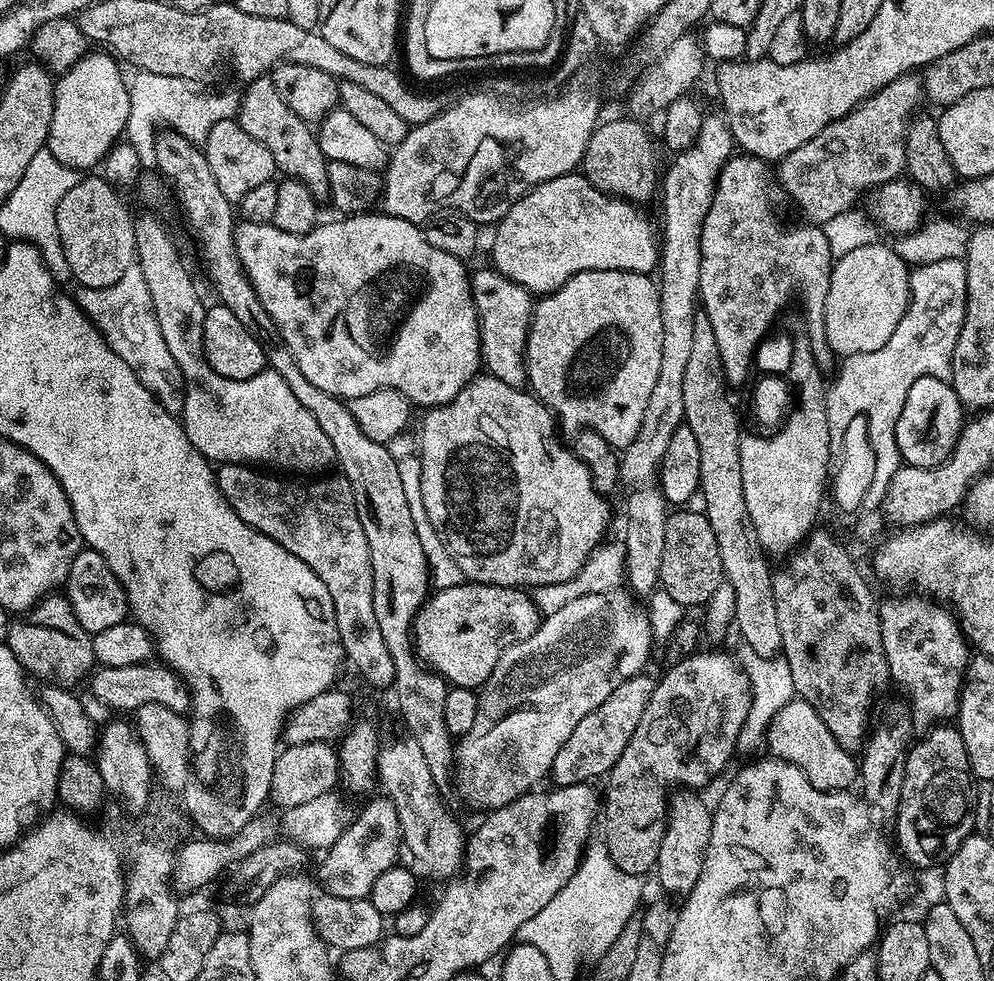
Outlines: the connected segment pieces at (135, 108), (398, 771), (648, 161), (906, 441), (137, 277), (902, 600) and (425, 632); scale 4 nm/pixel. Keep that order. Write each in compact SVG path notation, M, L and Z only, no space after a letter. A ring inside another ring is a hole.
M137 71L136 77L131 77L128 84L129 114L128 121L124 127L124 136L127 143L136 147L141 161L148 162L156 155L156 138L158 129L155 124L169 124L169 129L181 134L191 133L191 128L197 124L201 130L212 127L212 121L220 118L235 117L240 100L237 95L228 96L216 108L216 100L212 96L207 96L204 92L192 92L187 83L178 78L170 78L162 74L150 74L149 72ZM216 108L216 112L215 112Z
M402 736L402 739L387 744L388 741L376 753L376 775L383 795L395 805L403 847L424 864L432 875L442 878L441 880L453 879L463 867L464 849L467 847L466 832L463 832L459 822L446 808L439 794L440 786L434 782L430 766L412 737Z
M636 118L628 120L608 120L597 123L592 131L590 142L586 146L582 174L598 190L602 190L608 196L619 196L621 200L629 202L641 202L652 196L652 191L658 188L658 168L656 172L656 144L652 136L643 128L641 121Z
M923 376L910 386L902 414L898 414L896 441L900 459L909 468L933 468L948 459L966 423L966 409L951 383L933 376Z
M133 266L126 270L126 274L122 274L122 278L118 278L118 282L114 282L114 286L80 288L77 293L74 296L77 306L94 322L114 354L118 354L118 358L122 358L122 362L134 370L142 386L152 391L156 401L165 410L179 414L184 408L184 379L178 370L178 362L174 362L162 338L162 330L158 330L150 290L146 290L142 270Z
M900 594L897 600L888 600L879 605L880 610L880 633L882 634L882 646L884 647L884 657L888 659L888 676L893 680L906 695L912 699L910 703L910 715L912 717L912 727L916 730L927 730L941 722L948 722L953 719L960 705L960 686L964 681L964 672L968 668L970 659L970 645L963 632L960 631L960 622L955 615L943 603L933 602L931 599L925 598L920 594L911 594L912 596L904 596L908 594Z
M463 582L436 590L420 606L414 621L414 651L449 685L479 690L510 646L538 630L541 612L527 591L497 584Z

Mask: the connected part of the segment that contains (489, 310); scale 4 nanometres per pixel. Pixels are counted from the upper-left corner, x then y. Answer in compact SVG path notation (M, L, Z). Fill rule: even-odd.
M495 267L480 268L470 276L470 291L476 304L476 318L480 321L480 358L487 375L498 378L515 388L528 384L528 365L524 363L524 351L528 345L528 330L532 326L533 293L527 292L518 282L503 276Z

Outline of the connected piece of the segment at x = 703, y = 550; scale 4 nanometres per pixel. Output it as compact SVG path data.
M676 510L669 515L666 526L666 534L662 538L662 562L660 563L659 587L684 606L691 610L695 604L704 606L708 599L718 589L720 583L724 582L724 571L722 570L722 558L718 558L718 542L714 542L714 530L710 530L710 522L703 511L684 512L688 510Z

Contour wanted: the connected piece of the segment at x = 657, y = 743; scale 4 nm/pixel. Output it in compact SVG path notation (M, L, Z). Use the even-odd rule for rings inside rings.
M695 652L688 654L693 654L693 656L678 661L664 677L659 677L656 680L656 689L654 694L650 694L650 702L646 702L646 710L642 710L642 722L638 722L638 730L634 730L634 734L630 734L630 742L626 742L626 750L622 750L622 758L618 758L618 762L614 762L614 766L608 771L606 777L608 789L603 789L602 792L602 824L604 820L602 837L608 847L608 856L614 866L628 875L643 877L647 874L646 872L651 873L655 869L658 846L662 846L662 834L664 833L664 827L668 824L670 790L675 789L677 786L696 786L692 784L698 783L699 780L704 784L710 783L712 772L722 771L727 766L728 759L733 758L736 754L738 734L747 718L747 710L749 710L751 704L751 686L737 657L732 652L731 654L728 652Z

